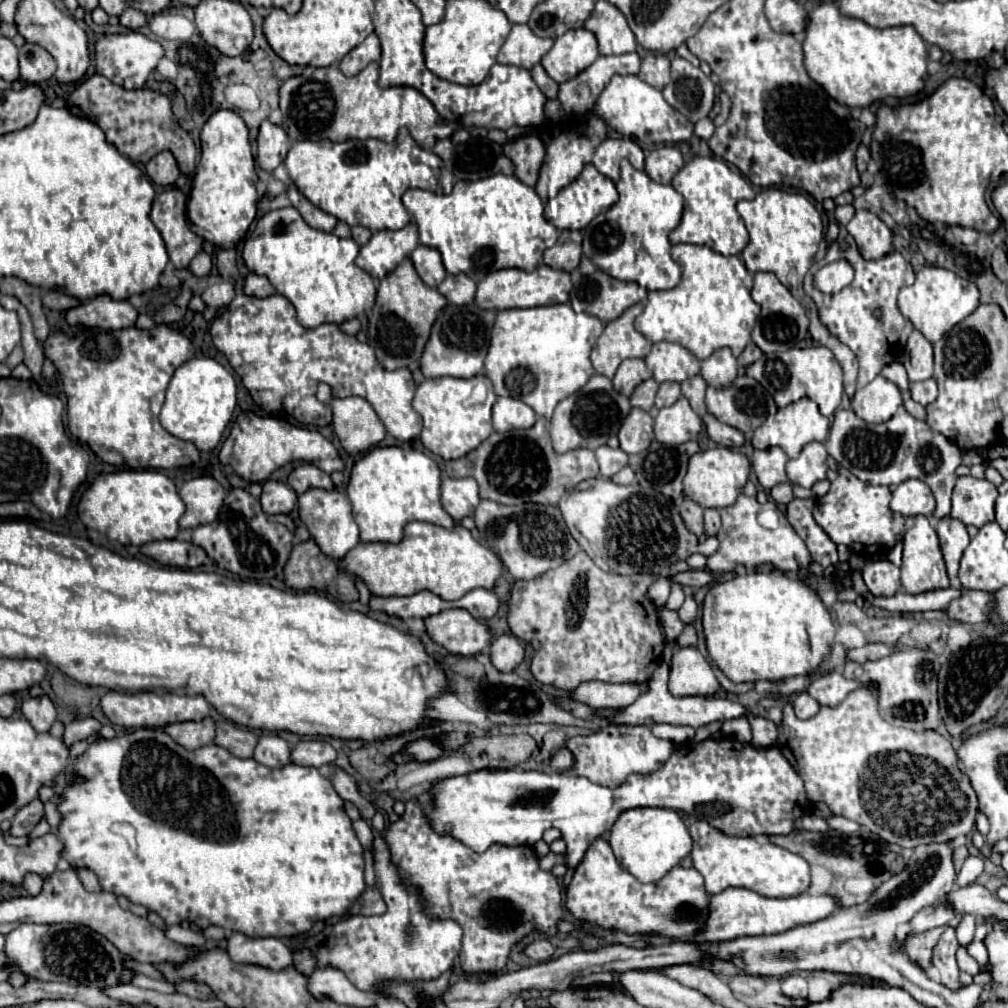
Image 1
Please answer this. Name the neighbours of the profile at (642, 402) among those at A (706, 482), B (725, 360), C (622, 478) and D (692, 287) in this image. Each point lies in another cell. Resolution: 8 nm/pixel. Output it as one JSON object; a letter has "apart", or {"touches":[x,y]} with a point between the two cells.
{"A":"apart","B":"apart","C":"apart","D":"apart"}

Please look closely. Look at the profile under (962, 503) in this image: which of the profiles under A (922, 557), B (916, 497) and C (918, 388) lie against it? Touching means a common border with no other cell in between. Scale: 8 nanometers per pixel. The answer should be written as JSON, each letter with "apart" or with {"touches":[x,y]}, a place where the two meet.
{"A":"apart","B":"apart","C":"apart"}

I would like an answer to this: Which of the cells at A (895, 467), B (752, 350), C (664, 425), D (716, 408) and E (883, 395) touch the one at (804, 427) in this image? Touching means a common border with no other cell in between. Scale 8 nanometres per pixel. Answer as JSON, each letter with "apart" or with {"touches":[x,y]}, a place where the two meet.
{"A":{"touches":[829,430]},"B":"apart","C":"apart","D":{"touches":[760,425]},"E":"apart"}

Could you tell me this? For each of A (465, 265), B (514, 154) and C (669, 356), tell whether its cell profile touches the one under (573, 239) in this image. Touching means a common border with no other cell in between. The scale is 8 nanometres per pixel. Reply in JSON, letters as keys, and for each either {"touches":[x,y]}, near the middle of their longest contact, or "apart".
{"A":{"touches":[550,247]},"B":"apart","C":"apart"}

